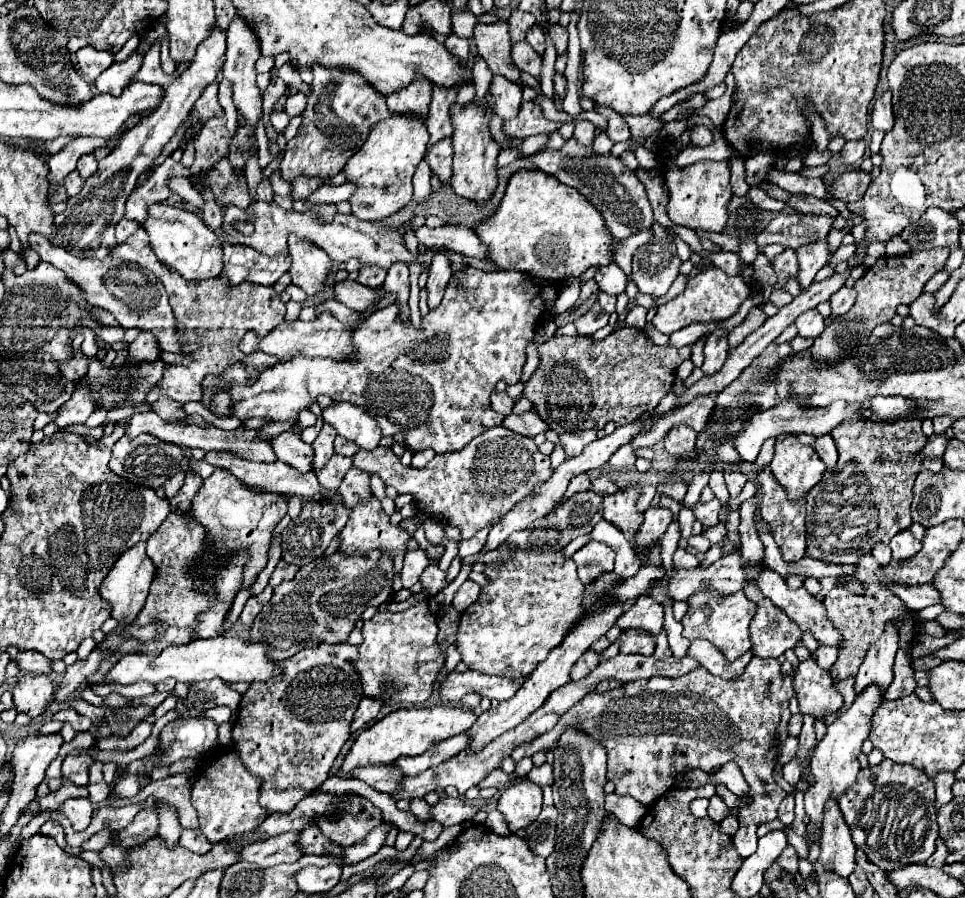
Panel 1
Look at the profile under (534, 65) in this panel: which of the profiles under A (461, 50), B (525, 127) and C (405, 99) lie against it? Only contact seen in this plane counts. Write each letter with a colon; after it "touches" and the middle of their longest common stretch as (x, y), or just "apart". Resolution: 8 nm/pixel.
A: apart
B: apart
C: apart

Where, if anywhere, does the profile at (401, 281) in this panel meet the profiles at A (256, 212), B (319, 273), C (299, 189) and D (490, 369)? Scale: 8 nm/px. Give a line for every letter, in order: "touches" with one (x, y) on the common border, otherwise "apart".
A: touches (398, 262)
B: apart
C: apart
D: touches (398, 315)

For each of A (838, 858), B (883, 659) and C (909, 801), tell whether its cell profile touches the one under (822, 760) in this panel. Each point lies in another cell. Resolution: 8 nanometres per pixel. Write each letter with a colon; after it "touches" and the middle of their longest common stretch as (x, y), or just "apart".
A: touches (822, 816)
B: touches (871, 684)
C: touches (850, 785)

